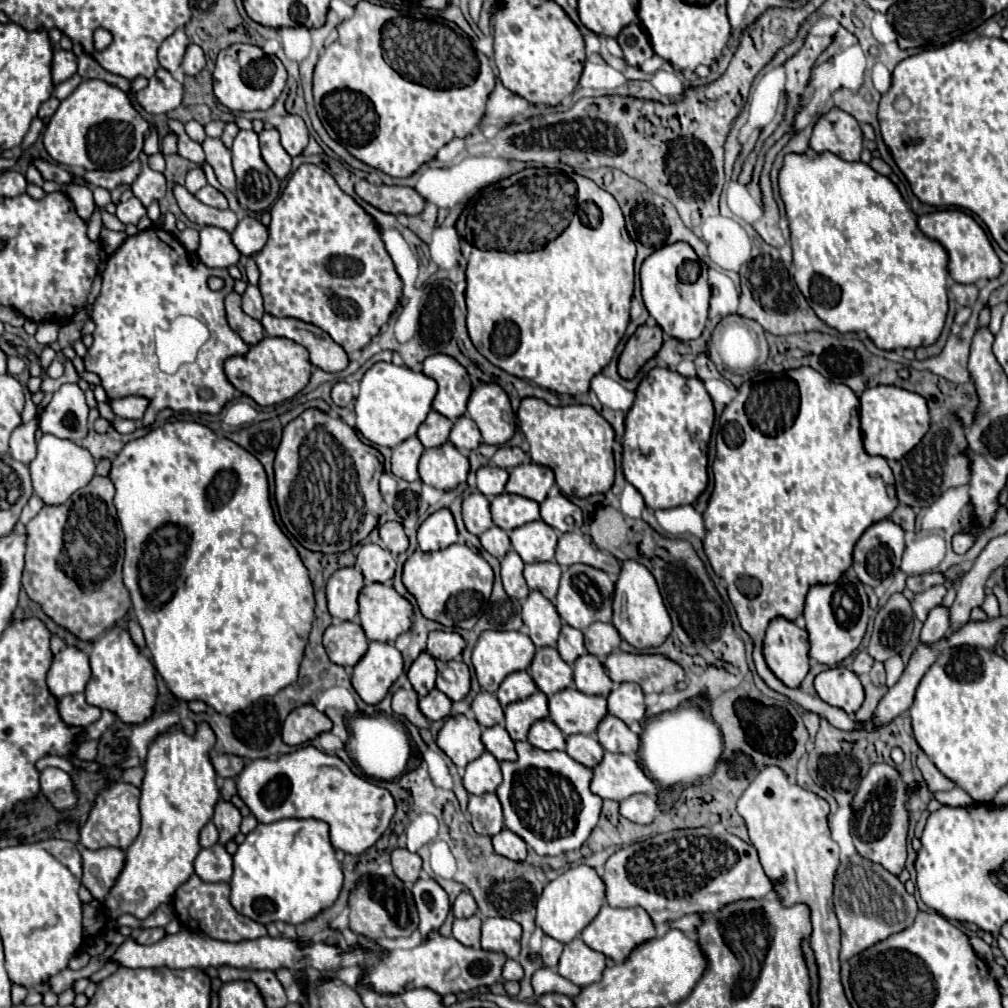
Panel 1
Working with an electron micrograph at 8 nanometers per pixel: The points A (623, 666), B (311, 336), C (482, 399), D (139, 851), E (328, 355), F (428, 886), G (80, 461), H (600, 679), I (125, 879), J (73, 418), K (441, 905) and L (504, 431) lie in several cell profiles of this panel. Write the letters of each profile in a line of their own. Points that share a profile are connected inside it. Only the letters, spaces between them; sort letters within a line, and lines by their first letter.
A
B E
C L
D I
F K
G
H
J

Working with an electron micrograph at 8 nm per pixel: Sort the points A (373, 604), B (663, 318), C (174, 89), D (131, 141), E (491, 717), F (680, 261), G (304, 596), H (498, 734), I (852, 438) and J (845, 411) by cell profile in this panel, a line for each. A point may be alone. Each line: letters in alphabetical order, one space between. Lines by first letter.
A
B F
C
D
E
G
H
I J

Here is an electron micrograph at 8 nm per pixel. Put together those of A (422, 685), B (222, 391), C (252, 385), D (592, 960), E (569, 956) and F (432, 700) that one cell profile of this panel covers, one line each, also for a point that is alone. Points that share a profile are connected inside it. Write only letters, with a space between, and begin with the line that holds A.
A
B
C
D E
F

